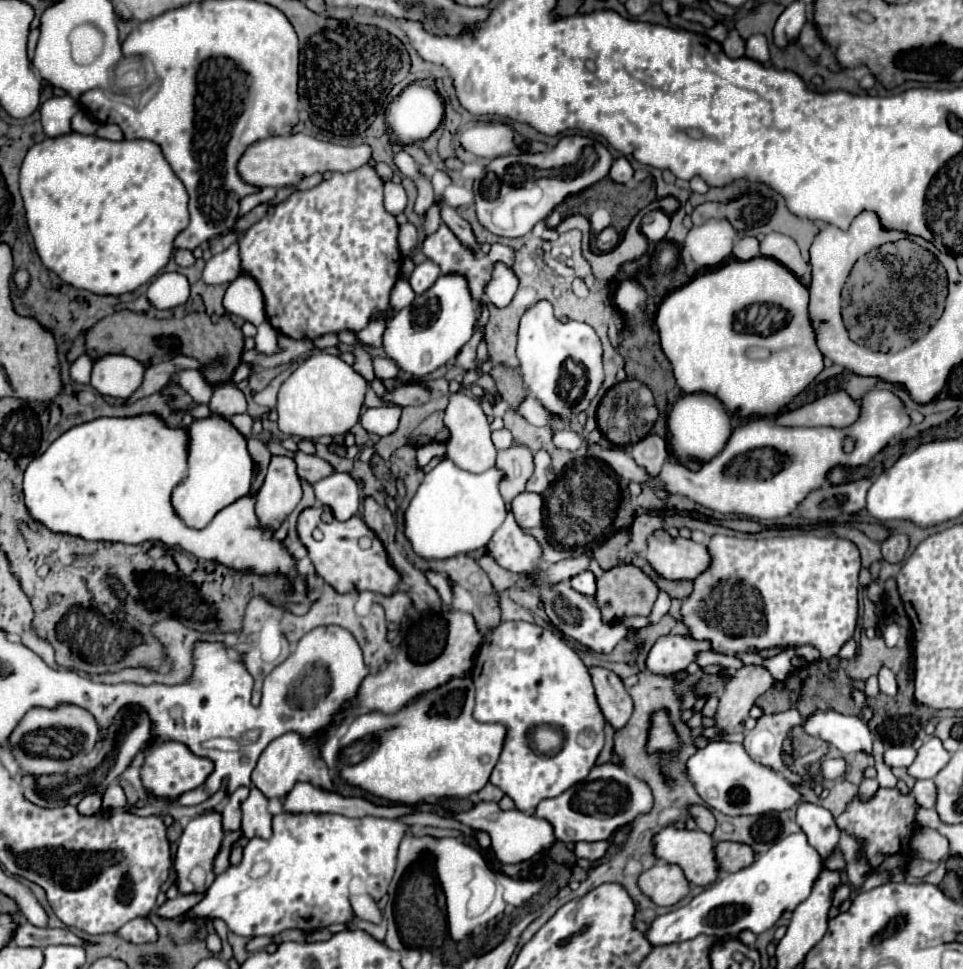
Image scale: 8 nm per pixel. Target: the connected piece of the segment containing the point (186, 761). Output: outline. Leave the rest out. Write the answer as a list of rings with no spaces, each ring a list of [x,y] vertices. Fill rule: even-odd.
[[[155,741],[151,745],[149,753],[145,755],[139,771],[141,771],[143,787],[149,793],[163,799],[165,803],[171,803],[177,797],[181,797],[183,793],[201,787],[213,771],[213,761],[207,757],[197,757],[195,753],[189,751],[187,745],[183,745],[179,741]]]

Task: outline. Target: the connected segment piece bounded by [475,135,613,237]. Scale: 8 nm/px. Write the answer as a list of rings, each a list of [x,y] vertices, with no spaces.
[[[573,135],[573,137],[563,137],[557,147],[545,153],[521,153],[521,155],[507,155],[507,157],[497,157],[485,167],[485,175],[479,179],[479,185],[475,187],[475,207],[477,207],[477,219],[479,223],[491,231],[493,235],[499,237],[523,237],[527,235],[535,223],[543,221],[565,197],[575,195],[593,183],[601,181],[603,177],[609,175],[613,157],[607,151],[605,145],[591,137]]]

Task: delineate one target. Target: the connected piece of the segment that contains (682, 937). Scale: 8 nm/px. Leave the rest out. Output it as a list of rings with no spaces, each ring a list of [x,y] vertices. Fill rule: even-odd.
[[[803,831],[793,833],[777,841],[767,853],[757,855],[749,867],[729,873],[717,883],[703,889],[685,907],[679,907],[671,913],[657,917],[645,931],[645,939],[653,947],[657,947],[657,945],[689,941],[695,939],[697,935],[725,937],[725,935],[737,935],[741,931],[751,931],[759,935],[769,927],[773,927],[783,915],[783,911],[793,911],[801,901],[805,901],[811,895],[813,885],[823,869],[843,871],[845,865],[847,863],[839,847],[835,847],[833,853],[827,859],[823,859],[809,845],[807,835]]]

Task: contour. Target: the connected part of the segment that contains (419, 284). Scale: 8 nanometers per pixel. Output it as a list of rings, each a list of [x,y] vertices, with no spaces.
[[[423,261],[423,263],[417,265],[415,271],[411,273],[409,283],[411,283],[413,291],[415,291],[417,295],[421,295],[421,293],[425,293],[425,291],[437,281],[439,275],[441,275],[441,271],[439,271],[439,267],[437,267],[433,261]]]

